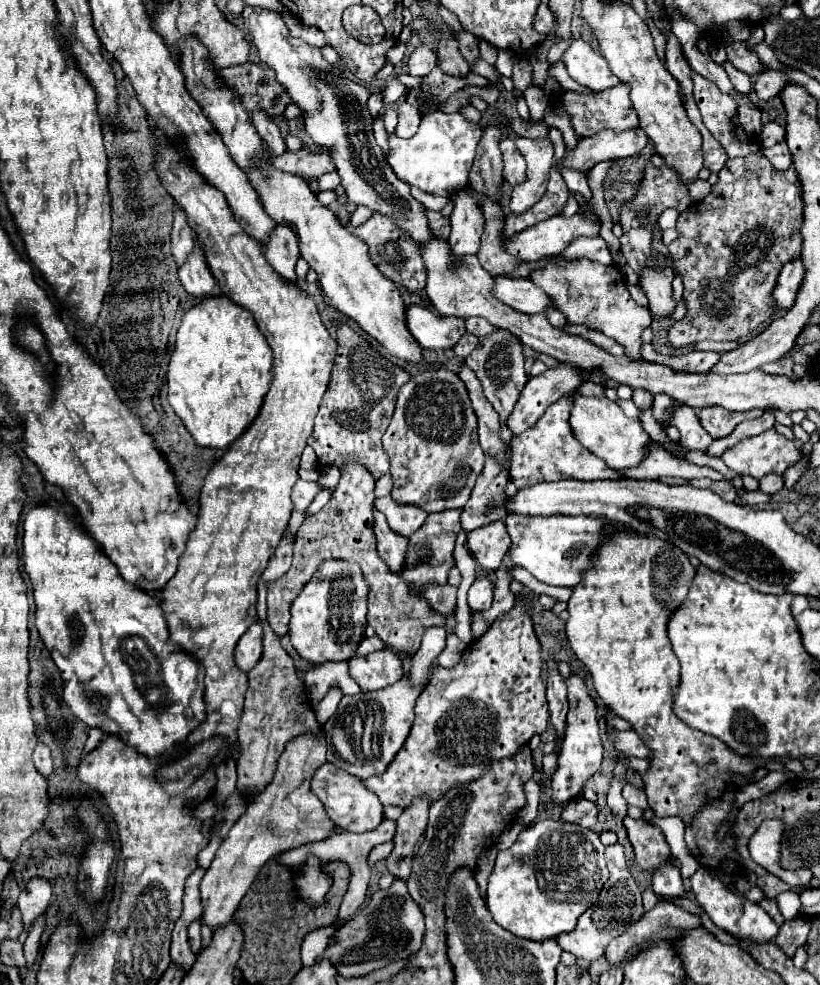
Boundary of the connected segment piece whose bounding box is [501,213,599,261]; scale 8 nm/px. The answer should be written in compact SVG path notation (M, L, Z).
M579 213L569 217L569 219L559 215L559 217L551 217L547 221L541 221L541 223L533 225L531 229L523 229L523 233L515 233L511 239L503 237L501 245L509 255L513 255L519 261L539 261L539 259L545 259L545 257L559 255L565 249L565 245L569 245L579 235L587 235L587 237L599 235L599 223L589 219L589 217L581 217Z

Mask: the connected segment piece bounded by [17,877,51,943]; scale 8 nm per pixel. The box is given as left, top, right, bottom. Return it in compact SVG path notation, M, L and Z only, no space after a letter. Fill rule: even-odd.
M31 877L27 881L27 891L21 891L17 903L25 921L25 931L21 933L21 937L18 937L20 943L25 943L29 927L47 909L49 901L51 901L51 883L43 877Z

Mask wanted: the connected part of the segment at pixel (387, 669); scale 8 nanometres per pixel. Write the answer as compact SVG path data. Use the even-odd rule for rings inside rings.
M381 649L365 657L353 657L349 661L349 671L359 683L361 691L389 687L405 675L401 659L393 649Z

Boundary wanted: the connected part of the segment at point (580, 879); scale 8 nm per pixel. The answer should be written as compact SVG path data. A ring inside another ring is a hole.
M547 819L547 821L537 821L533 823L529 829L525 829L519 839L507 849L507 851L499 851L497 855L497 863L493 867L493 873L489 875L489 885L487 885L487 893L485 893L485 905L487 909L491 911L493 919L507 931L511 931L513 935L517 937L523 937L523 939L533 939L533 941L543 941L543 939L555 939L557 935L565 933L565 931L571 931L575 925L577 925L577 919L581 913L585 913L599 897L605 881L607 881L607 865L605 865L605 857L603 857L603 843L599 841L599 833L591 831L591 829L585 829L581 825L571 825L571 823L563 823L563 821L553 821L553 819Z

